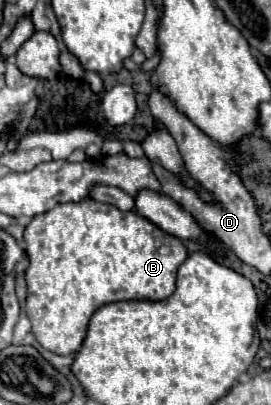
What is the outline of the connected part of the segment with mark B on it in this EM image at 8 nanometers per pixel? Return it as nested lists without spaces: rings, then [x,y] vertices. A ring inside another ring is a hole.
[[[84,199],[82,203],[60,203],[54,209],[36,215],[24,231],[24,241],[30,259],[30,267],[26,269],[26,313],[38,343],[58,355],[72,355],[82,347],[88,321],[102,305],[128,299],[160,301],[170,297],[176,289],[178,267],[188,257],[182,239],[162,231],[134,211],[118,211],[118,207],[94,199]]]

